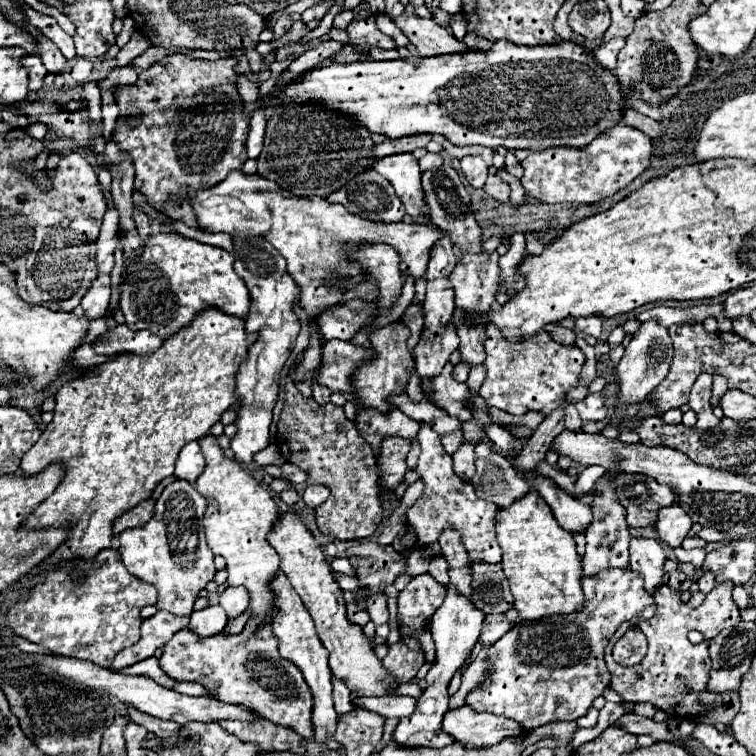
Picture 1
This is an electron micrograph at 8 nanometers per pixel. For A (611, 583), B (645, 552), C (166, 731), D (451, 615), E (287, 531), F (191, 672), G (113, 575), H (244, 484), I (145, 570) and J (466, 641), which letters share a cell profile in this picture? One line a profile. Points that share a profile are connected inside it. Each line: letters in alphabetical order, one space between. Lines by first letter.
A
B
C
D J
E
F
G
H
I

